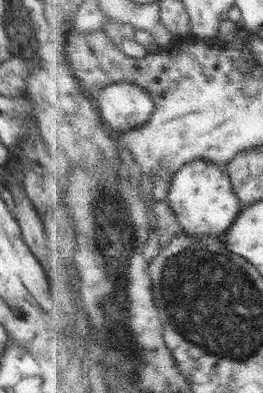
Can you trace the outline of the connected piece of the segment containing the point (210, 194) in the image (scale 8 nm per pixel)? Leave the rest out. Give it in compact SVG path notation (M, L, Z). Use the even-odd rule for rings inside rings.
M206 159L186 164L173 182L169 200L179 215L183 230L196 237L213 235L224 238L243 211L230 170Z

